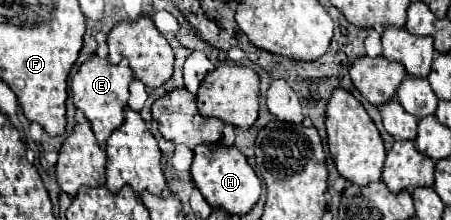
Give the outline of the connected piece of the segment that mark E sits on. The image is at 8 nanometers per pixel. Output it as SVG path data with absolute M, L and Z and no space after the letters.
M92 54L78 70L78 74L74 74L72 78L72 98L76 108L80 108L84 112L84 116L90 120L94 134L100 142L100 146L106 146L108 136L112 134L112 130L116 130L122 122L124 122L124 106L128 100L128 84L132 80L132 70L128 60L122 60L120 64L110 64L108 56L100 58L98 54Z

